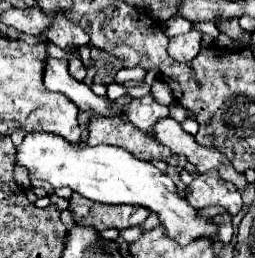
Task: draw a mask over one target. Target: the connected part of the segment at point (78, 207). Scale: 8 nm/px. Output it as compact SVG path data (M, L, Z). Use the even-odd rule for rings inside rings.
M72 194L68 210L72 212L72 218L80 226L90 226L94 230L124 230L142 226L144 220L150 216L148 208L140 206L108 206L100 202L92 202L88 198L82 198L80 194Z

